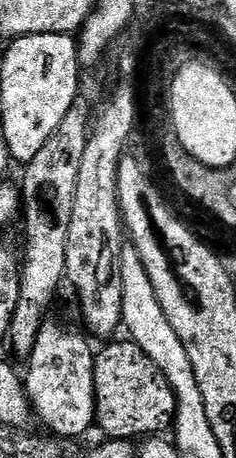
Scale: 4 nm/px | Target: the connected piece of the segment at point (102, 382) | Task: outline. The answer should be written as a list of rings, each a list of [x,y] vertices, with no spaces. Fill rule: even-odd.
[[[109,341],[105,345],[109,346],[95,355],[96,426],[112,440],[137,440],[159,435],[176,421],[176,394],[166,376],[162,376],[158,364],[154,364],[136,342],[116,341]]]

